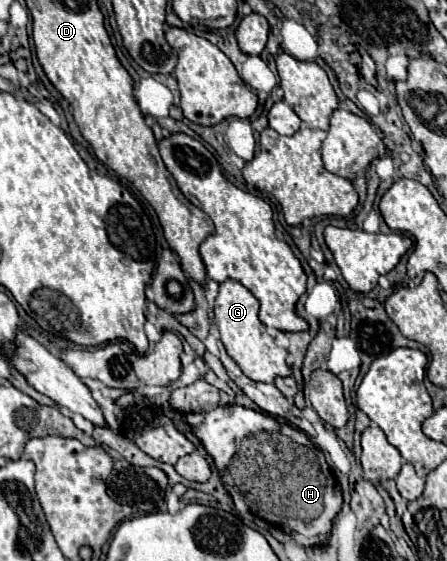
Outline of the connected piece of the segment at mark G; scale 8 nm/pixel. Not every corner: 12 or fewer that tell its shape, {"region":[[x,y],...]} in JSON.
{"region":[[224,281],[214,323],[228,355],[252,381],[288,377],[258,319],[258,299]]}

